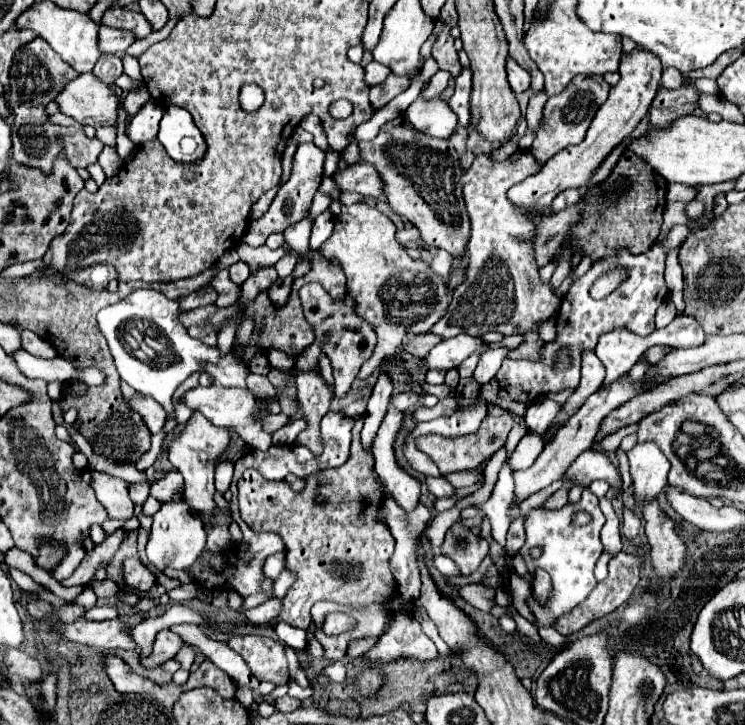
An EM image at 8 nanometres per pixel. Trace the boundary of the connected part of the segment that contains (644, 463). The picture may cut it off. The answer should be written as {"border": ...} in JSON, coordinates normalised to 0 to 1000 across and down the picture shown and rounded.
{"border":[[[860,610],[852,612],[844,623],[847,640],[847,659],[852,690],[866,692],[868,687],[879,687],[895,670],[898,654],[898,634],[890,629],[879,610]]]}

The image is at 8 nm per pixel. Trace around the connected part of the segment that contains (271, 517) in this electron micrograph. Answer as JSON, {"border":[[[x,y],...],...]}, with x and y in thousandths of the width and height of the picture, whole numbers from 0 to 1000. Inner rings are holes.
{"border":[[[487,577],[477,579],[474,588],[474,610],[471,610],[471,629],[468,634],[452,646],[434,648],[415,657],[412,676],[404,681],[396,681],[385,665],[361,665],[356,662],[345,648],[332,648],[321,662],[321,706],[329,723],[342,734],[342,726],[350,726],[350,734],[372,734],[383,745],[385,756],[385,772],[399,772],[399,800],[388,811],[388,817],[380,825],[380,839],[374,850],[358,861],[348,861],[348,866],[366,866],[372,858],[385,858],[391,863],[415,866],[417,858],[417,836],[428,828],[447,828],[452,833],[463,836],[490,836],[493,830],[514,830],[519,841],[530,844],[541,833],[536,830],[536,822],[530,819],[530,800],[525,797],[522,786],[522,770],[530,756],[530,745],[525,742],[525,734],[514,720],[506,717],[509,709],[509,692],[514,692],[514,676],[511,665],[501,648],[501,626],[493,626],[485,615],[485,590]],[[436,681],[439,692],[426,698],[420,684]]]}

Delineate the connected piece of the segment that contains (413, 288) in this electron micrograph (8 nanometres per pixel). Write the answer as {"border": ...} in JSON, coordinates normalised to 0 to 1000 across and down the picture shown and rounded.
{"border":[[[479,279],[474,284],[460,284],[458,295],[450,301],[447,323],[431,337],[428,348],[439,359],[447,359],[447,356],[455,359],[455,364],[463,372],[463,381],[466,381],[466,408],[474,411],[477,430],[487,441],[493,441],[501,450],[503,461],[506,461],[503,486],[490,499],[493,502],[493,513],[482,513],[479,516],[482,524],[495,521],[514,502],[517,491],[538,488],[538,491],[544,491],[544,497],[552,494],[552,491],[538,486],[541,463],[546,458],[554,458],[554,461],[576,458],[595,439],[595,433],[597,433],[597,428],[603,422],[603,400],[600,400],[600,392],[595,389],[595,381],[584,378],[568,359],[554,359],[546,350],[546,345],[530,331],[530,309],[517,295],[511,295],[506,287],[498,287],[495,281]]]}

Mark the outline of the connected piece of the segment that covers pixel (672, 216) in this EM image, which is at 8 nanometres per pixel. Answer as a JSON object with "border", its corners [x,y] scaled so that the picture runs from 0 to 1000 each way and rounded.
{"border":[[[895,279],[887,323],[895,323],[906,309],[922,309],[925,306],[925,301],[919,298],[917,290],[919,290],[919,281],[914,281],[914,279]]]}

